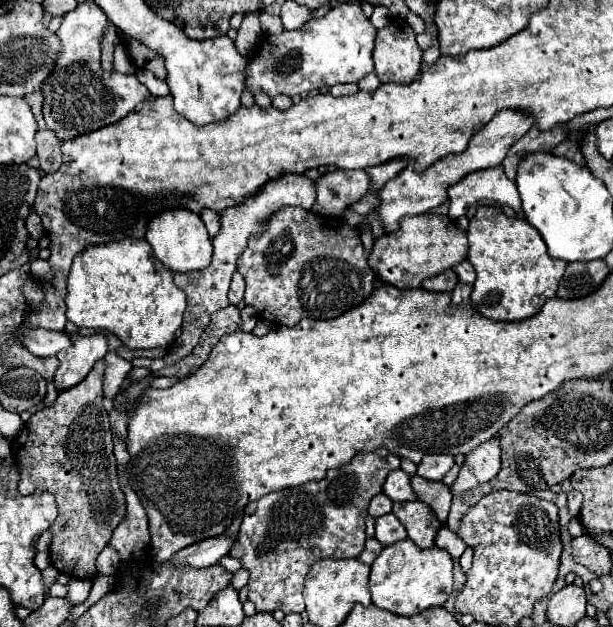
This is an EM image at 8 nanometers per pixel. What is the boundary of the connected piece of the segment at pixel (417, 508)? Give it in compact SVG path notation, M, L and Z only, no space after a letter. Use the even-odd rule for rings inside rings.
M395 502L393 514L405 526L409 540L413 540L419 548L435 546L435 534L441 528L441 522L425 502Z

